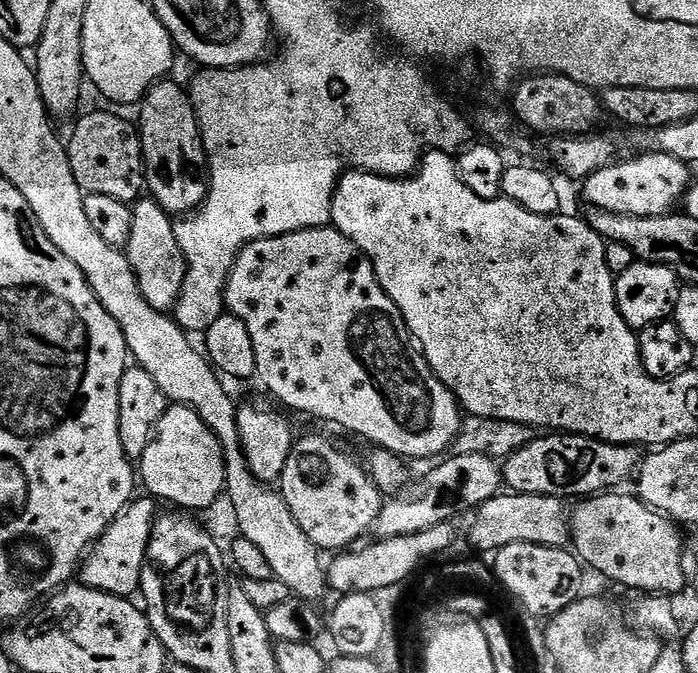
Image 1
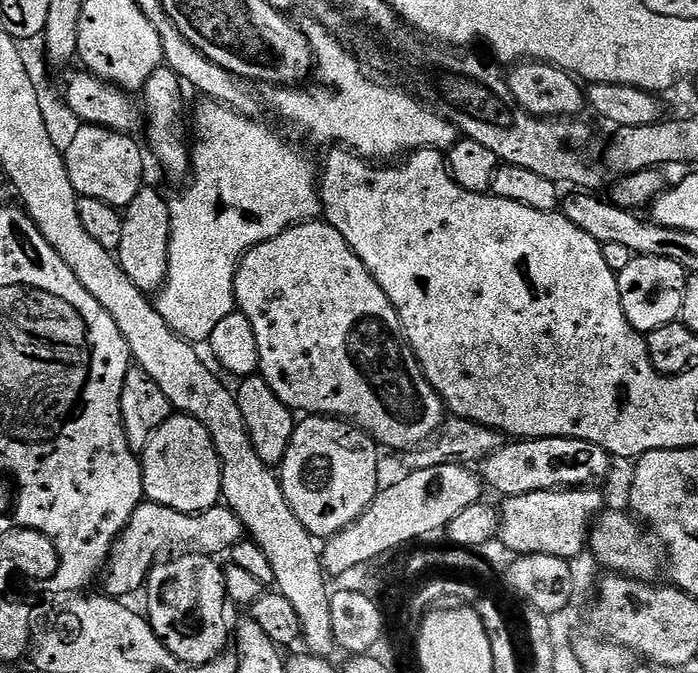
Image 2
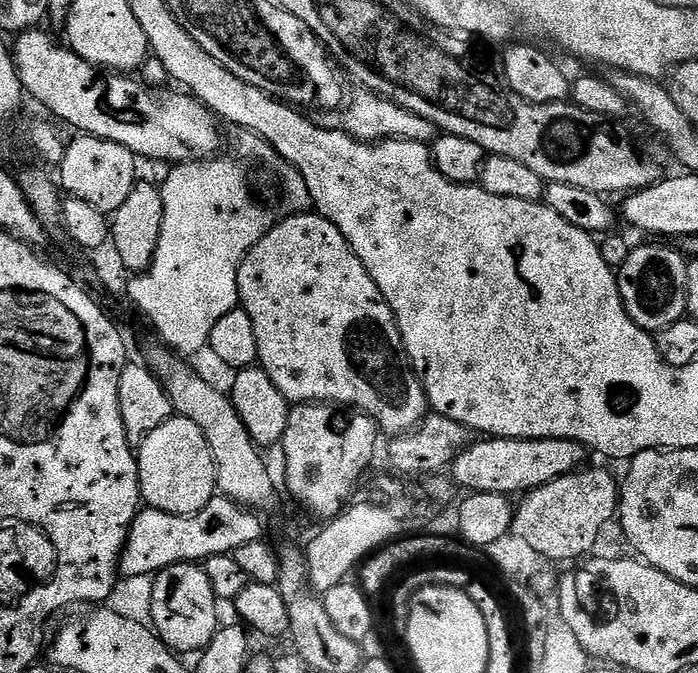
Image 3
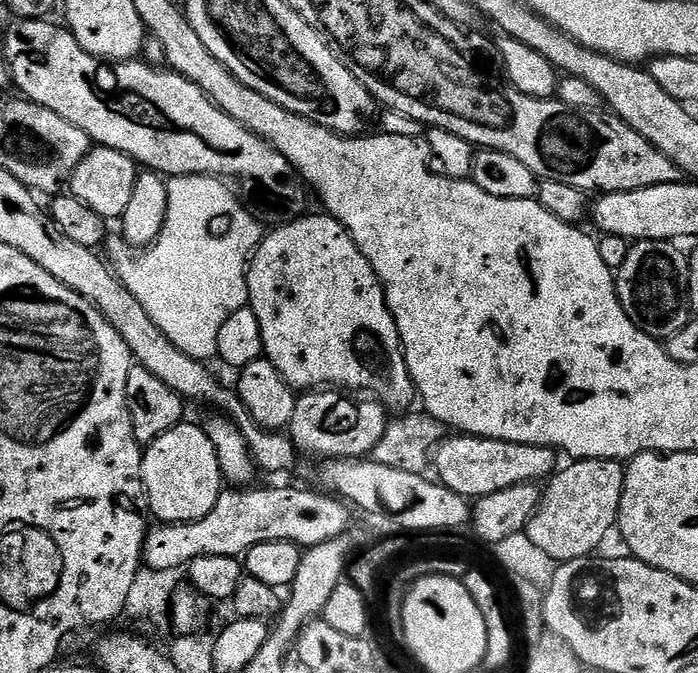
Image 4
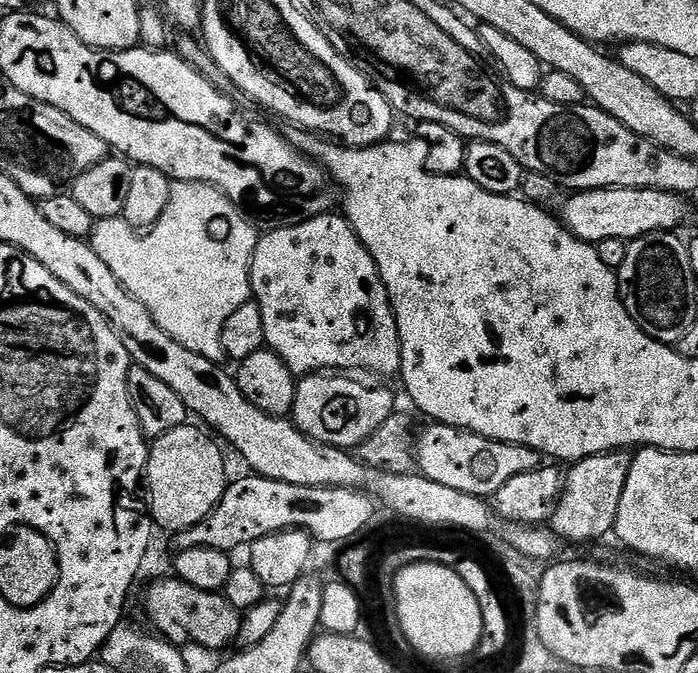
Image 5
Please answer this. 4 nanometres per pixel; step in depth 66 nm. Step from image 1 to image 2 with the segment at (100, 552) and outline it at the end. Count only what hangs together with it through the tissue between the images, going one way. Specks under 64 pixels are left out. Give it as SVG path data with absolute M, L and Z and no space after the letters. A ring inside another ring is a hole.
M142 502L134 510L128 525L116 537L112 553L108 555L106 571L102 576L103 591L113 598L140 592L147 585L152 568L165 558L173 554L191 553L216 558L219 557L219 552L231 553L235 544L245 539L245 536L242 522L226 506L217 506L193 514L170 510L170 506Z

